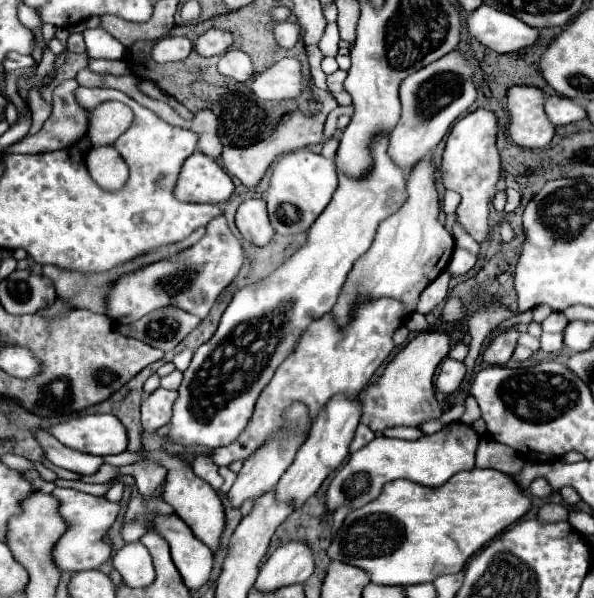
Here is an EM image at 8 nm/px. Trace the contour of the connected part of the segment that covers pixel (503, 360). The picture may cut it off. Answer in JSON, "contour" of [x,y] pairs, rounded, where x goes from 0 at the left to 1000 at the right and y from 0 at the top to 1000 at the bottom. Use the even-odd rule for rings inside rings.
{"contour":[[[857,550],[857,554],[847,554],[840,557],[816,584],[813,590],[813,600],[823,607],[823,610],[854,610],[867,580],[870,580],[870,567],[874,567],[874,554],[867,550]]]}

